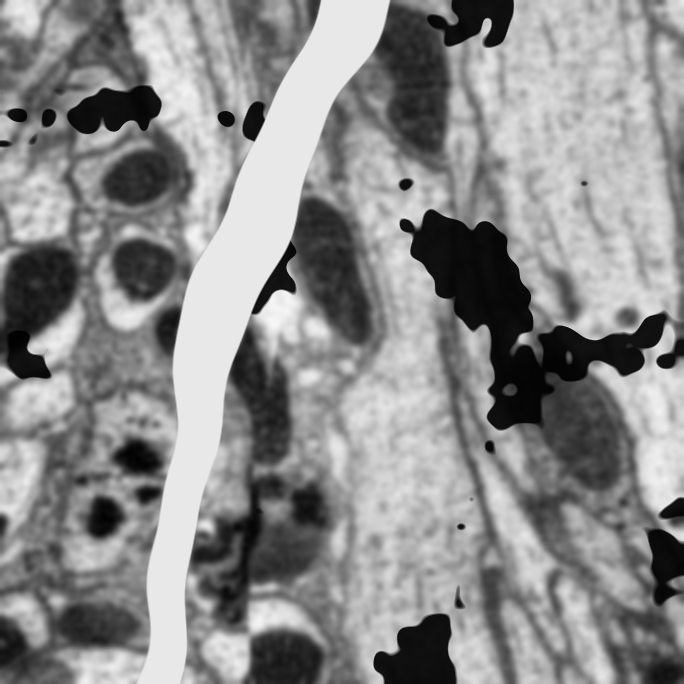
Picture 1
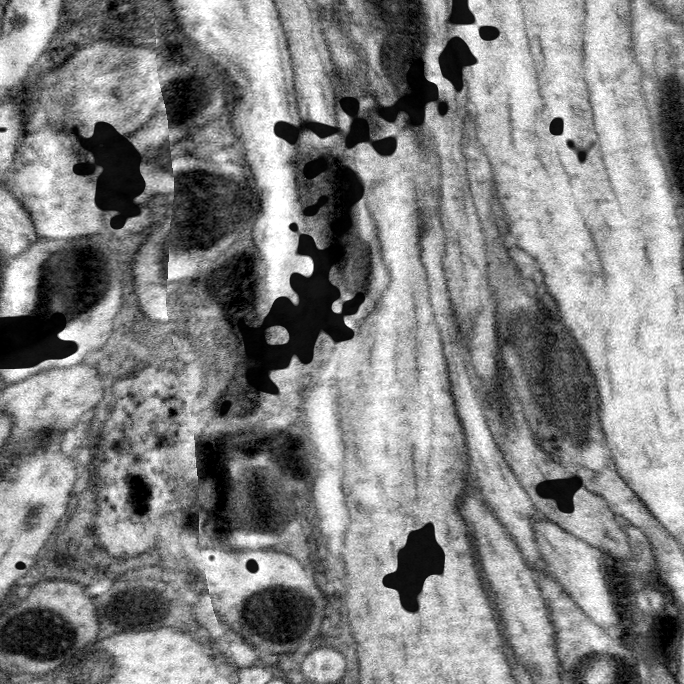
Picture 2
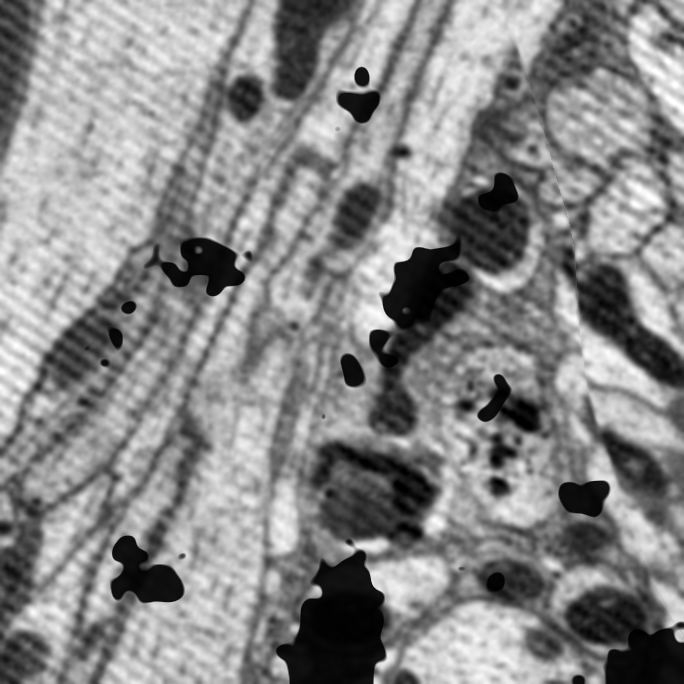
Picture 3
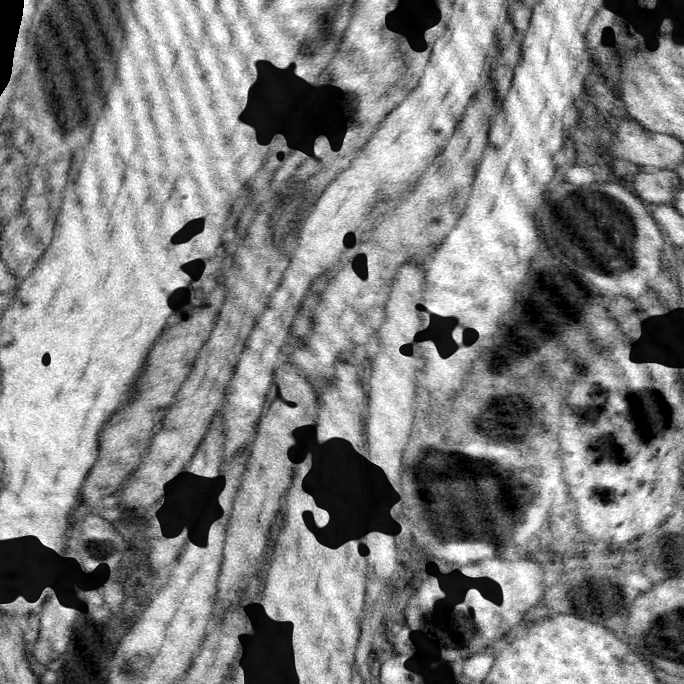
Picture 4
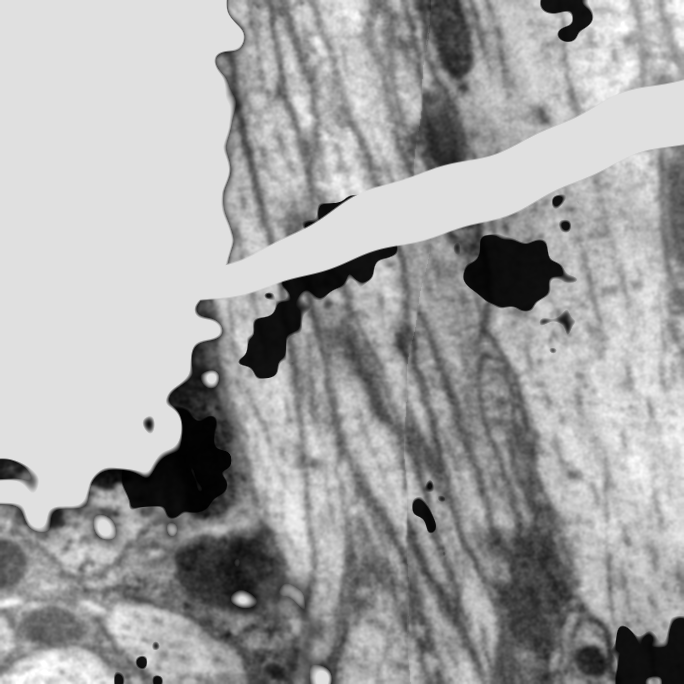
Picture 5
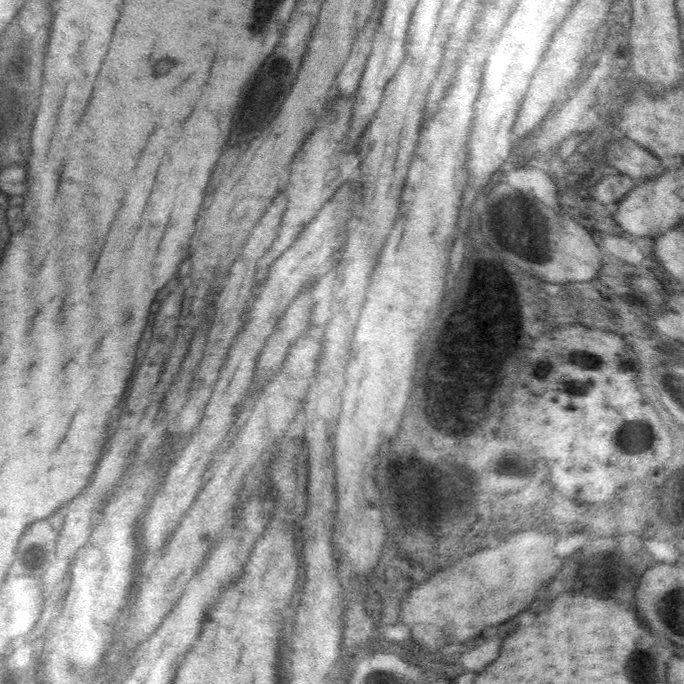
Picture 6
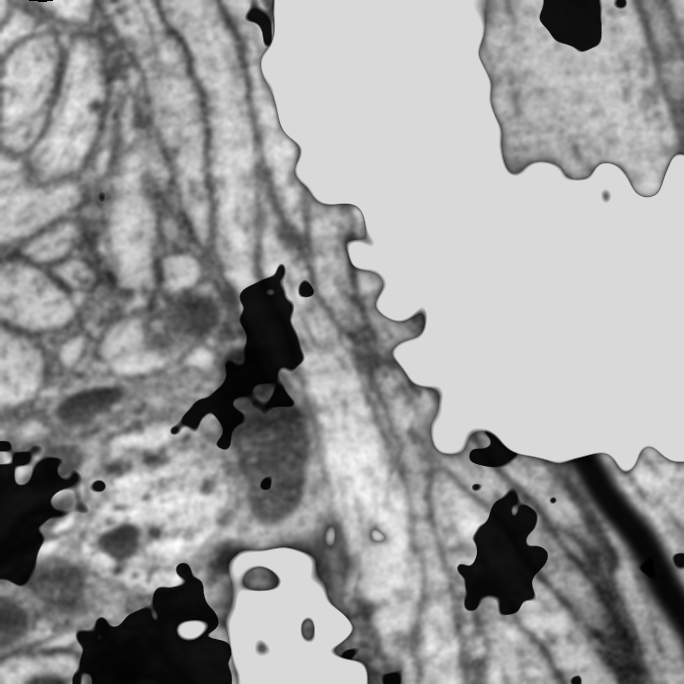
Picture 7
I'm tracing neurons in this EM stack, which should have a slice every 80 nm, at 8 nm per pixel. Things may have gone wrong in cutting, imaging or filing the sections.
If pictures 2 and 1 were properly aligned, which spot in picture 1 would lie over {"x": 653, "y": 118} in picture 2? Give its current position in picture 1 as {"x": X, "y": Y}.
{"x": 667, "y": 143}

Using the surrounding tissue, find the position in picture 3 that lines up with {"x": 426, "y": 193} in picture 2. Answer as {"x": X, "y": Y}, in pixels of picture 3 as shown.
{"x": 249, "y": 192}

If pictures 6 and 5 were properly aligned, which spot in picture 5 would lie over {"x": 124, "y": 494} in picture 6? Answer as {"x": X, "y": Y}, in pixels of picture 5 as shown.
{"x": 514, "y": 595}

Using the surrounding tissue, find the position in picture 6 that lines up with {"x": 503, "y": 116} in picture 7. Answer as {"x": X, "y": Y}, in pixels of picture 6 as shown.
{"x": 212, "y": 54}

